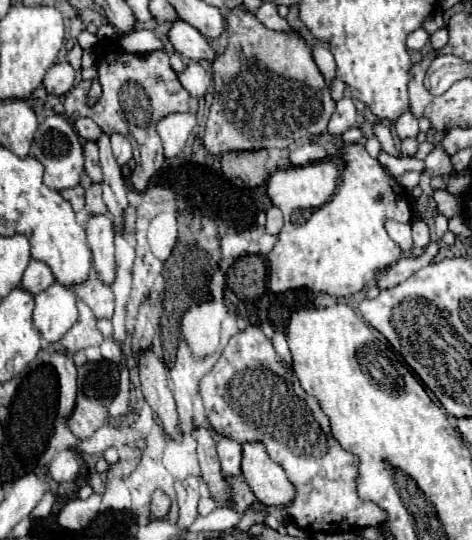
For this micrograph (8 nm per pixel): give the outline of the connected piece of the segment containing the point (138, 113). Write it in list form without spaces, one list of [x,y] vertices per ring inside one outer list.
[[[104,48],[98,52],[98,74],[100,74],[100,84],[102,84],[102,96],[94,106],[88,106],[88,90],[90,90],[90,80],[82,80],[78,86],[74,86],[66,100],[64,108],[70,120],[88,116],[92,118],[100,128],[104,128],[106,134],[112,134],[116,128],[116,112],[124,114],[130,134],[138,142],[140,161],[130,174],[130,184],[134,190],[144,192],[148,187],[148,180],[154,176],[154,172],[164,164],[162,162],[162,142],[156,132],[158,120],[162,120],[168,114],[174,112],[190,112],[196,114],[198,110],[198,100],[192,98],[184,86],[180,84],[178,76],[170,68],[168,54],[164,50],[154,50],[148,60],[142,60],[138,54],[120,54],[118,48]]]

